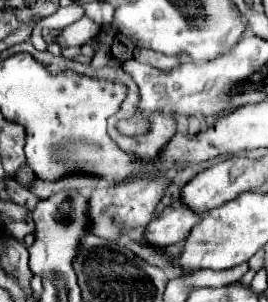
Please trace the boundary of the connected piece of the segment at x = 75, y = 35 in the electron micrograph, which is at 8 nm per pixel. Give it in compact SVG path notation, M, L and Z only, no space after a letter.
M82 17L80 21L68 25L62 31L58 43L62 47L66 47L66 45L84 45L88 39L92 39L96 35L96 31L98 31L98 25L94 21L90 21L88 17Z

